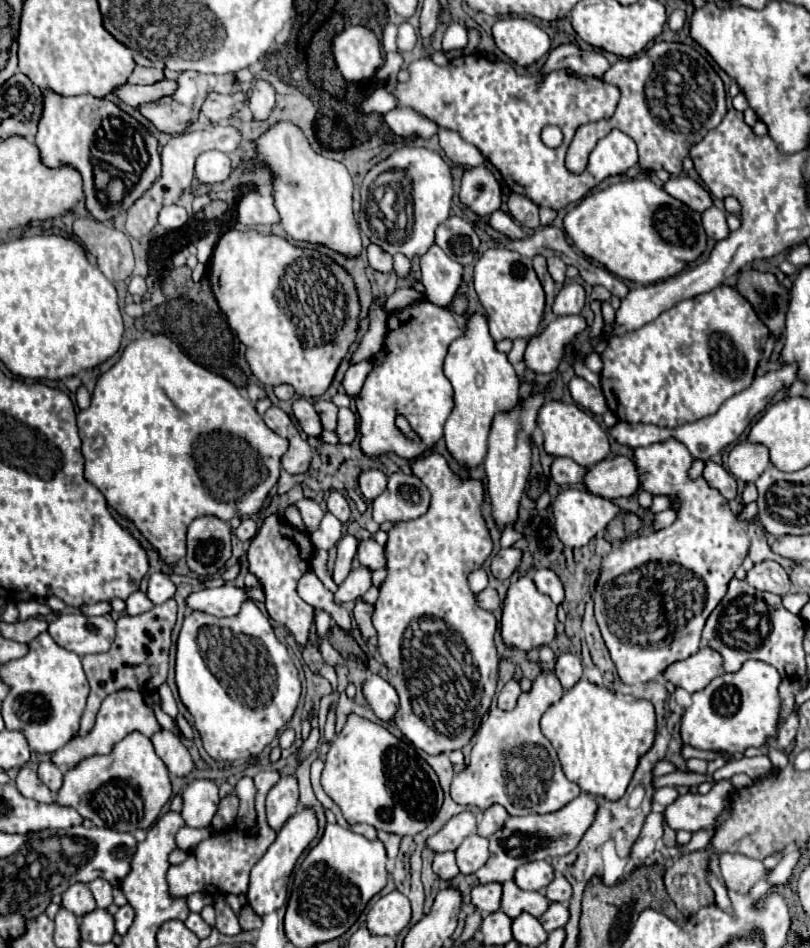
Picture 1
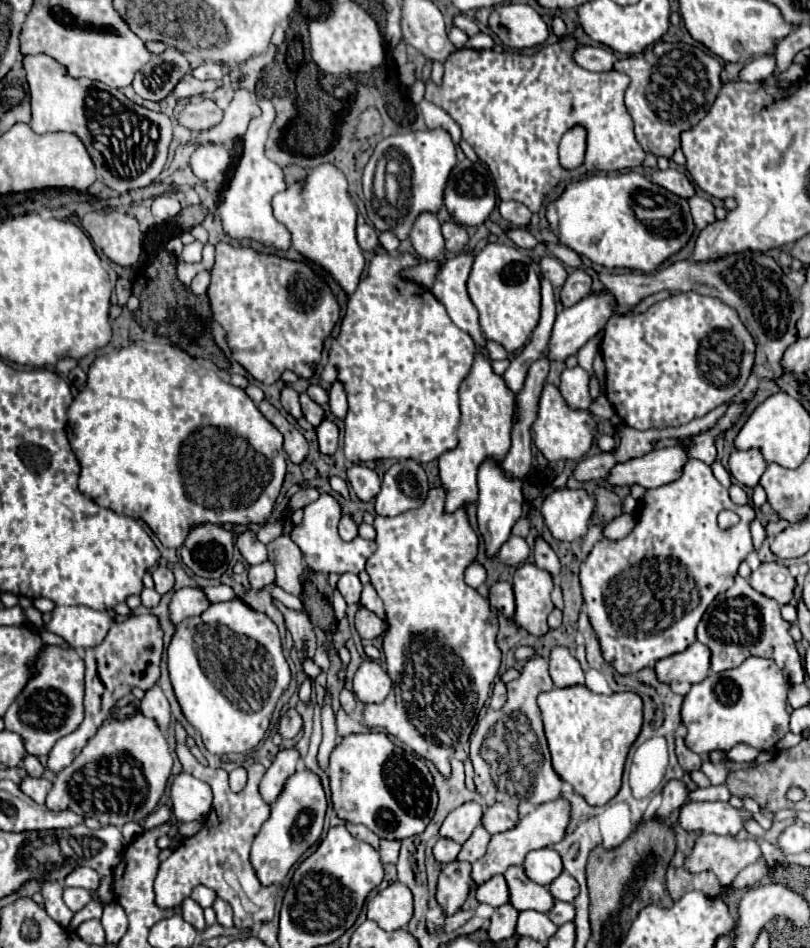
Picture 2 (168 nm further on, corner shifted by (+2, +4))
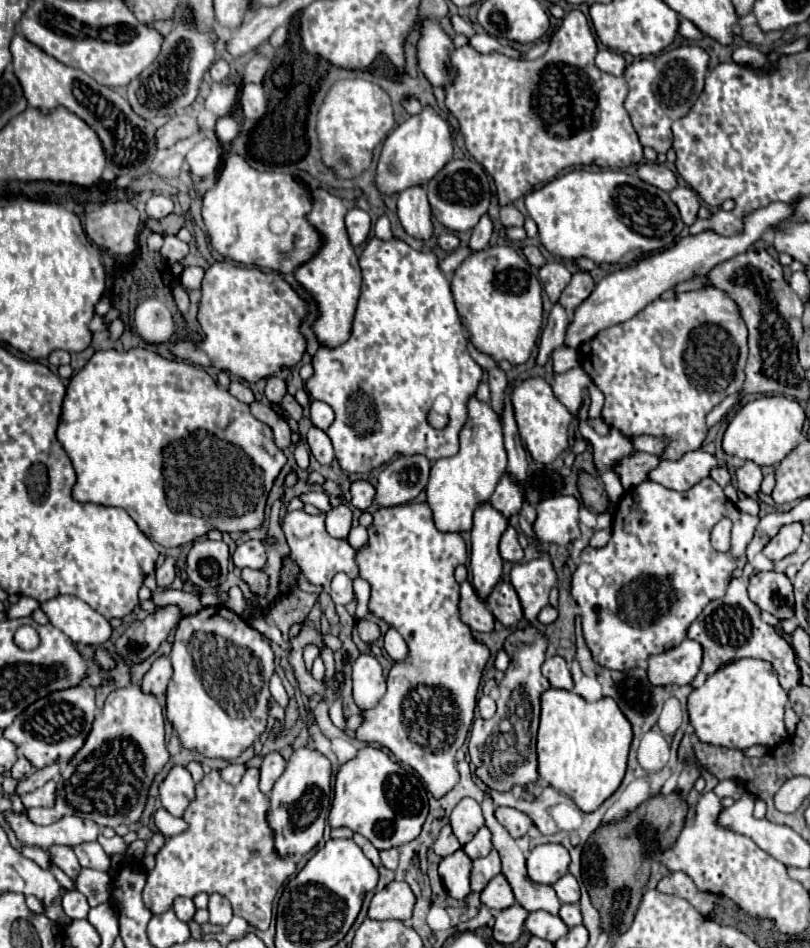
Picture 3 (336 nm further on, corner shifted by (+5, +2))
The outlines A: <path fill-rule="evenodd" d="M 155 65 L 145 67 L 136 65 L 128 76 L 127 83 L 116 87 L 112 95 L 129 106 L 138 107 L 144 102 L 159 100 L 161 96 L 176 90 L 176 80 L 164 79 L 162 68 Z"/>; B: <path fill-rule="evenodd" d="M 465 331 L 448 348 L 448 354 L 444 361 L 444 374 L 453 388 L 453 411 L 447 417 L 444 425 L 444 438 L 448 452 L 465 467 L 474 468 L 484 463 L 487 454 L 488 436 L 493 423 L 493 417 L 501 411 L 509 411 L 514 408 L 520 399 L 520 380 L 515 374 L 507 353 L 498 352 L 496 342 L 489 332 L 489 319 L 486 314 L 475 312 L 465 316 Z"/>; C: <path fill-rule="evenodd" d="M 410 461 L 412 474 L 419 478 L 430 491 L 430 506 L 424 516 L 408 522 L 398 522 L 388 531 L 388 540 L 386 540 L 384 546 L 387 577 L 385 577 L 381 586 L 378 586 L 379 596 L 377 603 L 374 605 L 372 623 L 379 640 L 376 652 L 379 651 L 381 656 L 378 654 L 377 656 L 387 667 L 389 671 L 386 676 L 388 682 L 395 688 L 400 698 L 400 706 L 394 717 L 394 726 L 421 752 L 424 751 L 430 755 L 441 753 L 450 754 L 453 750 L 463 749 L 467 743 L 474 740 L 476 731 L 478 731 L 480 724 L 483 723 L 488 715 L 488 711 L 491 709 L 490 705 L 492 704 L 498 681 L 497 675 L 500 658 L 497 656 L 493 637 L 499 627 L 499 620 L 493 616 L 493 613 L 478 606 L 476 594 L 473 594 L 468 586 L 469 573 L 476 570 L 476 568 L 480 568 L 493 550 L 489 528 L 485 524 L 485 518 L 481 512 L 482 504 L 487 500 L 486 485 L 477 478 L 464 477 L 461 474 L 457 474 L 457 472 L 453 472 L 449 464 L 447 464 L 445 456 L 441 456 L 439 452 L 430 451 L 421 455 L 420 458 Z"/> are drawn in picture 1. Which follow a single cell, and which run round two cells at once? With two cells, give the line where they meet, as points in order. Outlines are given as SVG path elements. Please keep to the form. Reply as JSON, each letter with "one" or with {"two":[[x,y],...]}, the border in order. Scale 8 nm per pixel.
{"A":{"two":[[164,79],[146,84],[127,83]]},"B":"one","C":"one"}

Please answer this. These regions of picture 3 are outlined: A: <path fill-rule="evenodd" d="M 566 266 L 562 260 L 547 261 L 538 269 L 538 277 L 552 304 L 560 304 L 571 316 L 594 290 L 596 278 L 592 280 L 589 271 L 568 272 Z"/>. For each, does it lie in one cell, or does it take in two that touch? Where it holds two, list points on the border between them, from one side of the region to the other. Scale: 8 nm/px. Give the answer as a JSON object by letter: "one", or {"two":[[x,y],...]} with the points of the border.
{"A":{"two":[[573,272],[568,283],[561,291],[557,302]]}}

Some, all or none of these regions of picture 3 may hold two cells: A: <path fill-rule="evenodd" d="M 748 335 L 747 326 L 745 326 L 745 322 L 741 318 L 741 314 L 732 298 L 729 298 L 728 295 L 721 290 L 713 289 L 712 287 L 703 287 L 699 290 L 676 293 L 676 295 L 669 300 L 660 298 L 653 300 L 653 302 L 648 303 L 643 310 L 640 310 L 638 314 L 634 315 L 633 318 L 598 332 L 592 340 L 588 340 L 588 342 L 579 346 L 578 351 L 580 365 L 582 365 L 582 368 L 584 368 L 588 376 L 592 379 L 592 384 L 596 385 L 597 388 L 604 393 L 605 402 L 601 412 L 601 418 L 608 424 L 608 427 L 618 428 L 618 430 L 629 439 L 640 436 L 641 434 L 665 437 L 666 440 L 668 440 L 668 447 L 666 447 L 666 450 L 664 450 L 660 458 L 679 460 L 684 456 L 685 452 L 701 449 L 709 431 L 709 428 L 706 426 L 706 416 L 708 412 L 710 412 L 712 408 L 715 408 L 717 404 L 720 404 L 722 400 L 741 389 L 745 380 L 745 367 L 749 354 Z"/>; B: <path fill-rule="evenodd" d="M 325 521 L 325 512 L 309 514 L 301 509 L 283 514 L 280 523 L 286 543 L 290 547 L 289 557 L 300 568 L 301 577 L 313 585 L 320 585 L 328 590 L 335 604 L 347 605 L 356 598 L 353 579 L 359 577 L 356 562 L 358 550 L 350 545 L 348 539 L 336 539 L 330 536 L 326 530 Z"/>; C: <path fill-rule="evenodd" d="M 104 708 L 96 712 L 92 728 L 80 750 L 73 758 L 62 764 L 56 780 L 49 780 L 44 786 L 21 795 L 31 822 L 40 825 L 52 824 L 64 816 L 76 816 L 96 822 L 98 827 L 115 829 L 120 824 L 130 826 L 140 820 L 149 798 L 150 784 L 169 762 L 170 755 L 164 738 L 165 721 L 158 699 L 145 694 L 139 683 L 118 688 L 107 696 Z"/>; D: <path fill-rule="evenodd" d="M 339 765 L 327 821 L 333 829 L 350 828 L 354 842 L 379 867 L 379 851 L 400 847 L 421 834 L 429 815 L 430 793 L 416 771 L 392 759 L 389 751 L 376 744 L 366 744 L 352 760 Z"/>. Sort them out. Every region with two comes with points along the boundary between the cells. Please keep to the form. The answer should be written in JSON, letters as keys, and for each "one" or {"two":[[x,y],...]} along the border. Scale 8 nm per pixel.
{"A":"one","B":{"two":[[352,579],[343,571],[340,571],[331,580],[328,589]]},"C":{"two":[[56,780],[52,804],[27,809]]},"D":{"two":[[354,833],[363,835],[378,851]]}}

